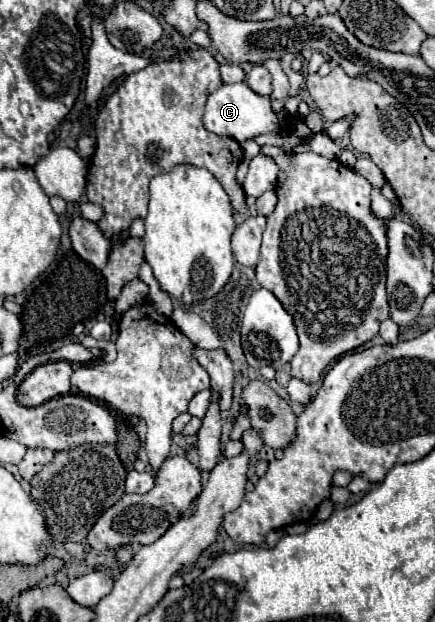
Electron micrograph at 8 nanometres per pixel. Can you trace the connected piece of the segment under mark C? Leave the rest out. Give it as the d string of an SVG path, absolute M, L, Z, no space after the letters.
M245 82L223 84L217 90L209 92L205 114L203 114L203 124L209 132L235 138L239 144L245 140L251 140L253 136L269 134L269 132L275 132L279 128L277 116L271 110L271 98L269 96L257 96Z

